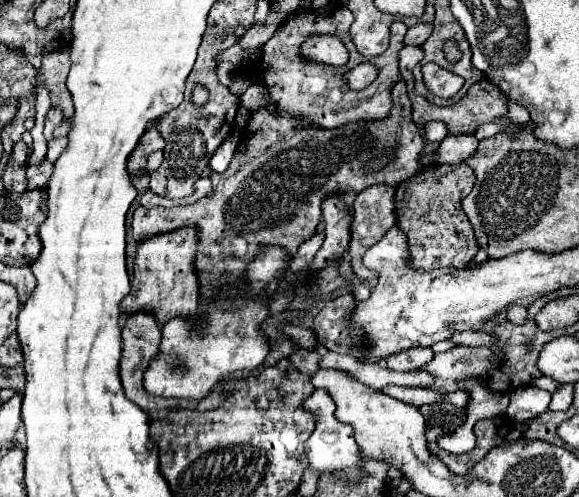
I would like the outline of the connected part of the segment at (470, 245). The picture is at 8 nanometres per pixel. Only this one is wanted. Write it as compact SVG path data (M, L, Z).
M462 163L458 167L434 165L434 167L424 167L422 171L418 171L416 175L412 175L410 179L402 181L396 187L396 225L406 235L410 267L414 267L418 271L434 271L440 267L462 269L474 259L474 255L478 253L478 243L476 243L472 225L462 209L462 201L460 201L462 197L466 197L472 191L474 181L476 181L476 173L470 171L470 167L466 163Z

